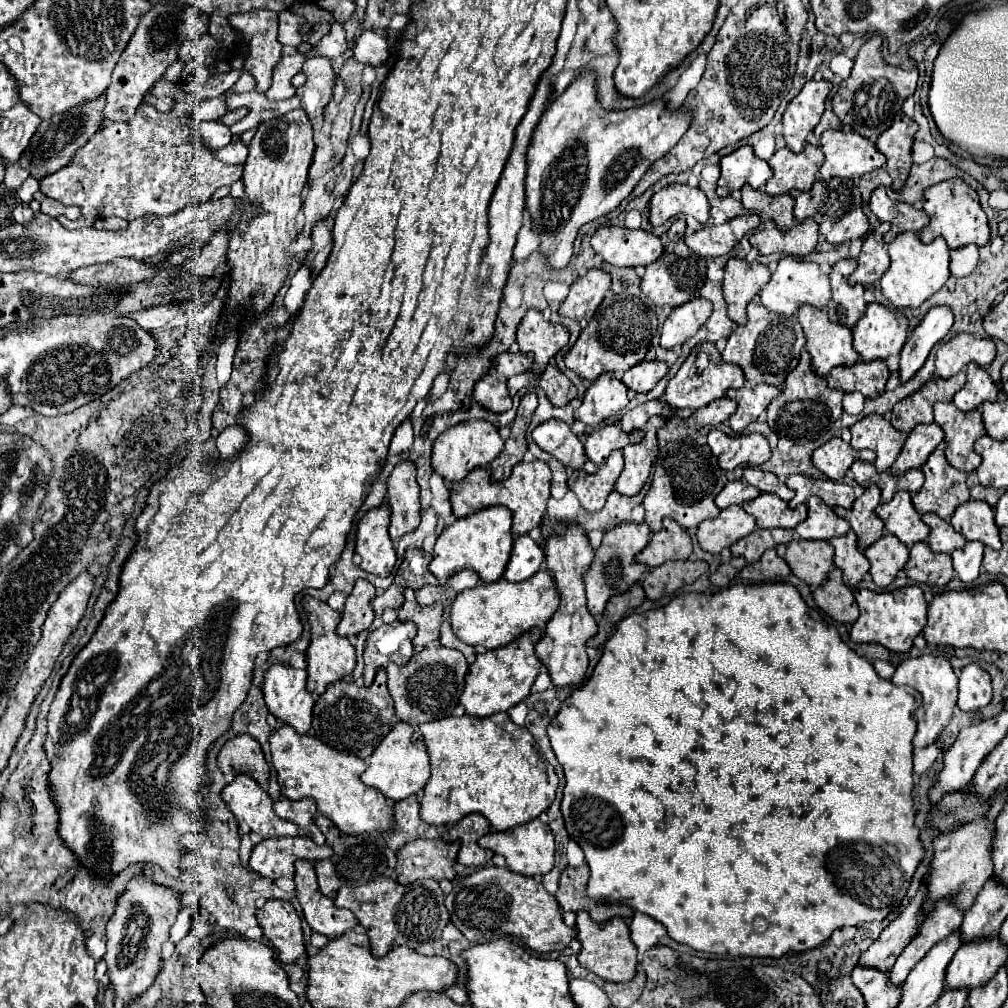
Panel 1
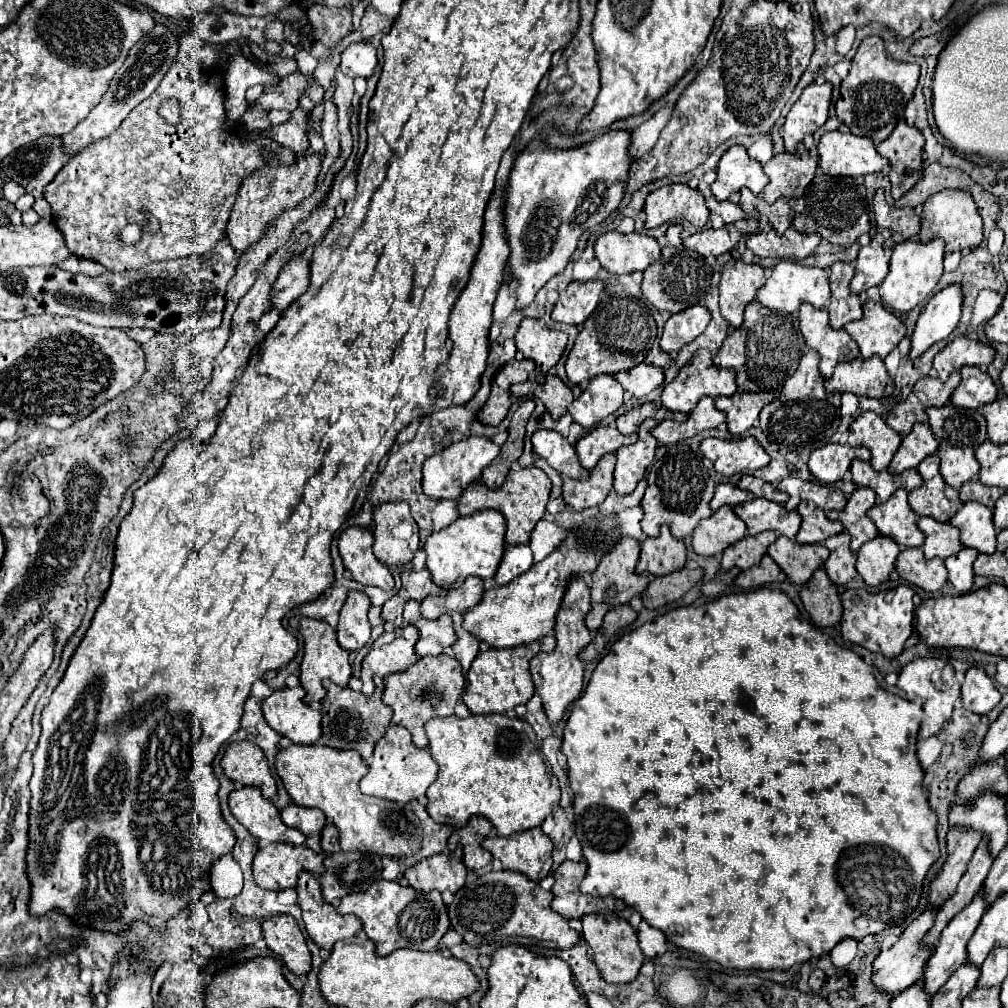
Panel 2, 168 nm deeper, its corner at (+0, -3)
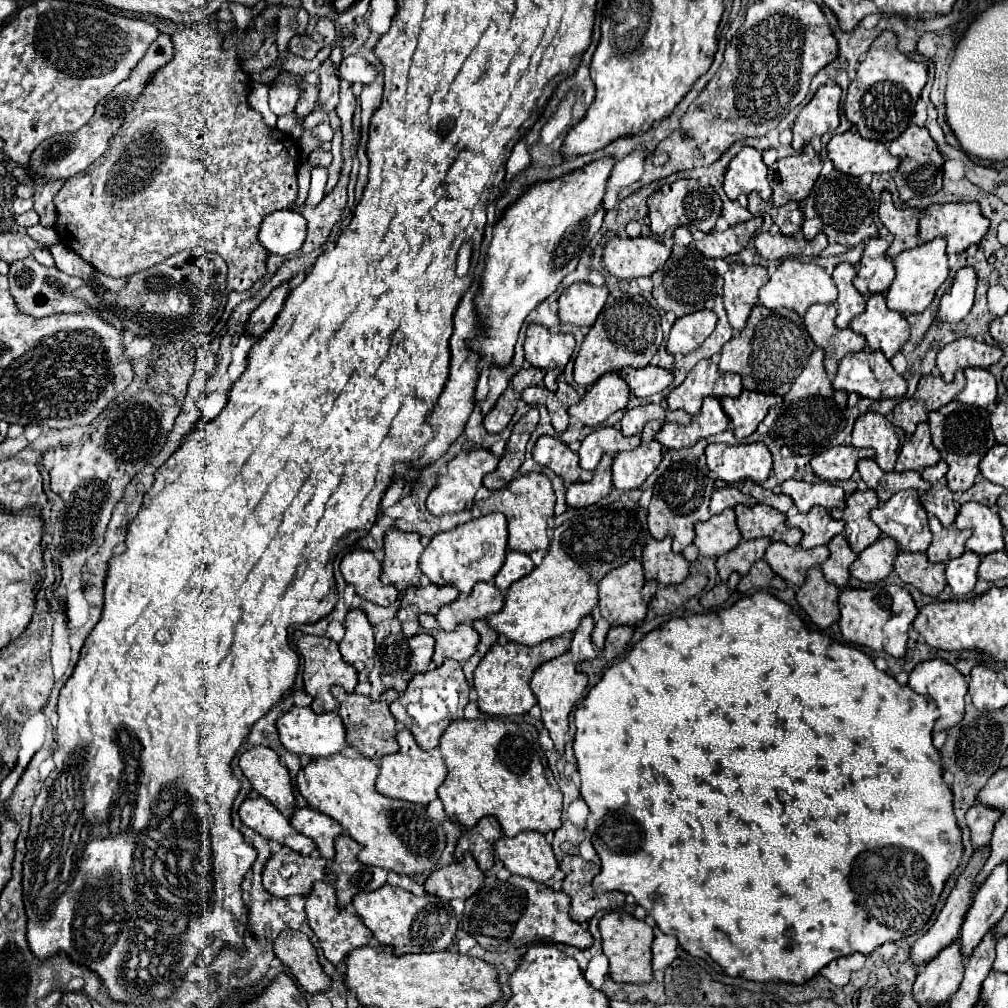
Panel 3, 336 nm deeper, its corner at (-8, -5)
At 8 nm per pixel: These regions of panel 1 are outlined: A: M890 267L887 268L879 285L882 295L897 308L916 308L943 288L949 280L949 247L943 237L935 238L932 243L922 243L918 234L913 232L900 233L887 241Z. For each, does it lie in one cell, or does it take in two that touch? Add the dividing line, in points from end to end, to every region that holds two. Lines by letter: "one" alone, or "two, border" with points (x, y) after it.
A: one

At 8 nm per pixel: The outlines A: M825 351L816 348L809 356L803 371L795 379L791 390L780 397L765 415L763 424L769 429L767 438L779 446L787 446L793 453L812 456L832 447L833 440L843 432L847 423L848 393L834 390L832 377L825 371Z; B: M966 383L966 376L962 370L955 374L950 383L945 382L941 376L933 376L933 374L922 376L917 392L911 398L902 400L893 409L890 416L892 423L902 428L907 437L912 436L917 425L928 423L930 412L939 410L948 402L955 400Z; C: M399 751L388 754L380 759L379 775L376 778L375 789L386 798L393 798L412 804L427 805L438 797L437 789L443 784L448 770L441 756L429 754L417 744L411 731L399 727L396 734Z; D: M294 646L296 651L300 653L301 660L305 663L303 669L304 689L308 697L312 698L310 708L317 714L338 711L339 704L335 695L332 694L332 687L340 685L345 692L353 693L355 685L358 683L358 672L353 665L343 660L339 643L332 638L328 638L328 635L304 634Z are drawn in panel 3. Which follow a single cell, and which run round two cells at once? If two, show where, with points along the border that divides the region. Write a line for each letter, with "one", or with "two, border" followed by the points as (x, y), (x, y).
A: one
B: one
C: one
D: one

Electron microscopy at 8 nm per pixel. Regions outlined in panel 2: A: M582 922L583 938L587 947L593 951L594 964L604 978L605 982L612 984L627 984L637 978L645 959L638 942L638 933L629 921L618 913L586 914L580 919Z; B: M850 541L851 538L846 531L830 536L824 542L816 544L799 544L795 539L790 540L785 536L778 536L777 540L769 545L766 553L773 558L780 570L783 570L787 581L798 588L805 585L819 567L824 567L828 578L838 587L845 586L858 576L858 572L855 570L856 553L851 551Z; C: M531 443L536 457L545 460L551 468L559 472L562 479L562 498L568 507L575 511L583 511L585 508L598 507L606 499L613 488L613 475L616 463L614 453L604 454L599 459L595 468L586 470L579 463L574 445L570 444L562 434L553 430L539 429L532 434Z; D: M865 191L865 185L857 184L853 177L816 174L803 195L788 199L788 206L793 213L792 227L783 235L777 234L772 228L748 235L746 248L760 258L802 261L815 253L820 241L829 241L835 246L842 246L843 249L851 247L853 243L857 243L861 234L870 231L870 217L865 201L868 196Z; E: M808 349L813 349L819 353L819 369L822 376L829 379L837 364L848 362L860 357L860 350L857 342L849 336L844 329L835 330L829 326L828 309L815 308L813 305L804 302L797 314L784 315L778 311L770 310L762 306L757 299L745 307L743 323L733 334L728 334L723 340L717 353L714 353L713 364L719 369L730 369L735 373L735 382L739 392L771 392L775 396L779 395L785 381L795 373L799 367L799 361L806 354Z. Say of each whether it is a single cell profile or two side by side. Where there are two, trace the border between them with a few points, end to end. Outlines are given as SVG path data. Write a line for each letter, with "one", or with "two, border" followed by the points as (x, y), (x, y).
A: one
B: two, border (822, 542), (828, 551), (823, 563), (824, 566)
C: two, border (590, 471), (584, 479), (575, 479), (568, 476), (563, 478)
D: two, border (792, 227), (801, 233), (817, 233), (822, 240)
E: two, border (797, 314), (798, 327), (808, 348)

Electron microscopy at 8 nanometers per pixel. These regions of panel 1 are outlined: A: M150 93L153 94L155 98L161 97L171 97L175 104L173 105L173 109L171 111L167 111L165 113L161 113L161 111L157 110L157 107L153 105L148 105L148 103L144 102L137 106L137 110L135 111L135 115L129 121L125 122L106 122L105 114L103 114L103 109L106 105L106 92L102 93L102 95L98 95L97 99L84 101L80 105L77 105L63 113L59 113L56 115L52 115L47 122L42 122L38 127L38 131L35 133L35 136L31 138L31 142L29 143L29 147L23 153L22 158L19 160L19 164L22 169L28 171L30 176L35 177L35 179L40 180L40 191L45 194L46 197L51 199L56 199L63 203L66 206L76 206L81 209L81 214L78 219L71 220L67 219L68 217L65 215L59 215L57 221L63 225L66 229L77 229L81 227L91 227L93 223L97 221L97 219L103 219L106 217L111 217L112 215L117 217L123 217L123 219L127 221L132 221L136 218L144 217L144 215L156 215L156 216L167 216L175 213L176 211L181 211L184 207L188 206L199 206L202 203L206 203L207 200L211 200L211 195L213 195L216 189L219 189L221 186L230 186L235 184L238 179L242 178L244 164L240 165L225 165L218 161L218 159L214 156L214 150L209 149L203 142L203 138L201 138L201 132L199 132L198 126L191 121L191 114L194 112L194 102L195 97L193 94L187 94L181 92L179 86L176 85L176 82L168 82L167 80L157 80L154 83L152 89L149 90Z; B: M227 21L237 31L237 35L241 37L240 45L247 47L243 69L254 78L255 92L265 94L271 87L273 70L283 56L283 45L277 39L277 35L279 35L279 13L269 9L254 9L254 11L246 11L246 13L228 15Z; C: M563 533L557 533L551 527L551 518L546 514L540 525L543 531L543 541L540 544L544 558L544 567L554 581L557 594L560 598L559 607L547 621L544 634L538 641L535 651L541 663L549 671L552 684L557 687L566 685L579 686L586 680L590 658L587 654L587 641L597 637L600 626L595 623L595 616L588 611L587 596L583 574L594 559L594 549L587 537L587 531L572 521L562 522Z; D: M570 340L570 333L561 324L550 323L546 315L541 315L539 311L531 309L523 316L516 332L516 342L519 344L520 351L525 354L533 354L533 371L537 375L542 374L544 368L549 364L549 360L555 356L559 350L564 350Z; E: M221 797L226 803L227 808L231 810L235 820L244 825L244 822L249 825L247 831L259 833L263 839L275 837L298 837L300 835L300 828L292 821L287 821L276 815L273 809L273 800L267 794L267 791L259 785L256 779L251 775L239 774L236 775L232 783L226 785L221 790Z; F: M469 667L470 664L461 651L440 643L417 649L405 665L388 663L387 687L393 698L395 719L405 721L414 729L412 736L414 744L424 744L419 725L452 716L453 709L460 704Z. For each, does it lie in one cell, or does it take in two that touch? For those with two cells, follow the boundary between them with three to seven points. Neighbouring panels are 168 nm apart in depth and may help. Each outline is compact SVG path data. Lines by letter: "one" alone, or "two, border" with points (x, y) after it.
A: two, border (106, 122), (74, 154), (70, 162), (61, 169), (39, 179)
B: one
C: one
D: one
E: one
F: one

